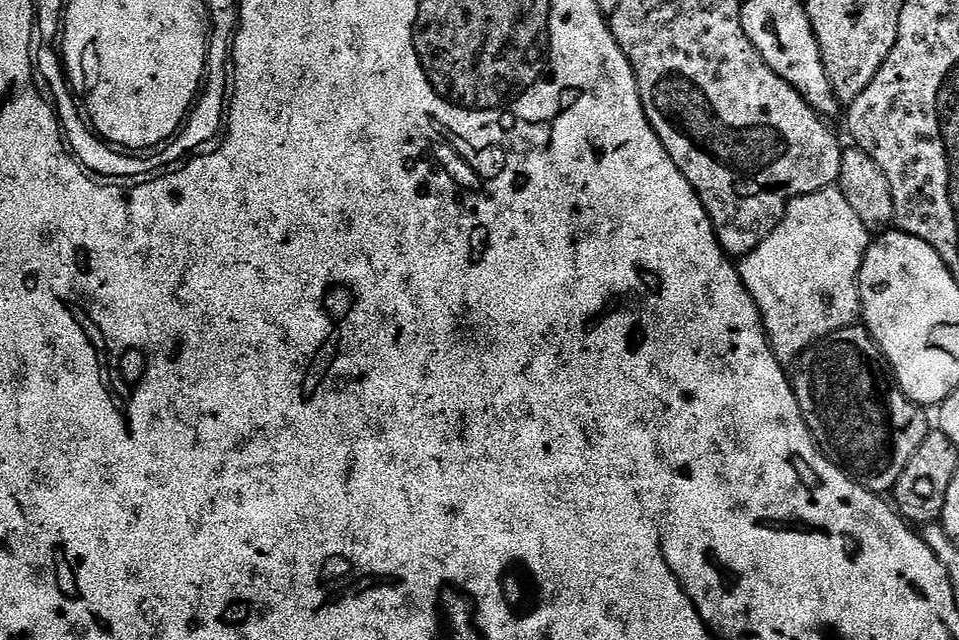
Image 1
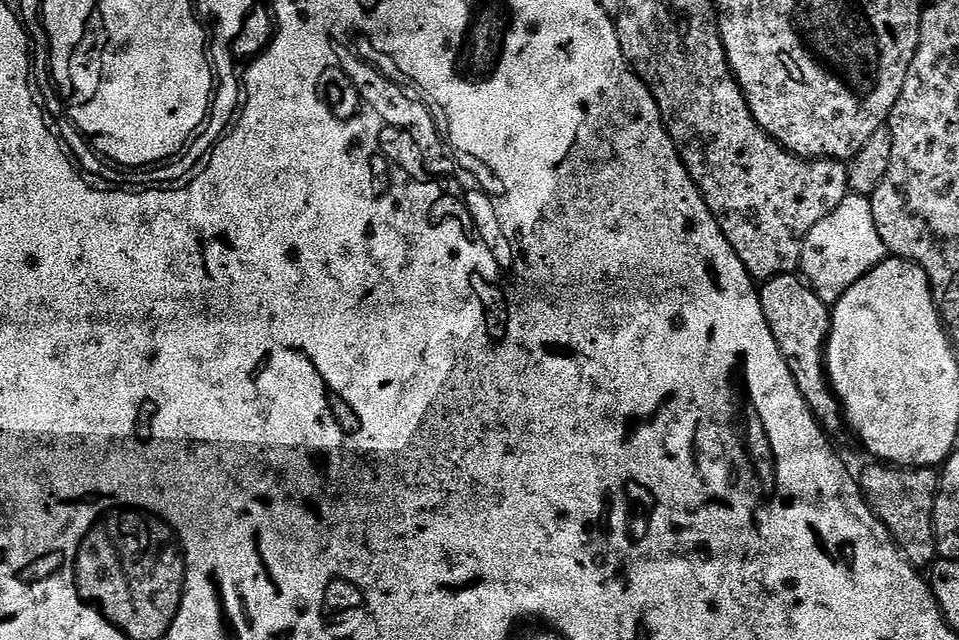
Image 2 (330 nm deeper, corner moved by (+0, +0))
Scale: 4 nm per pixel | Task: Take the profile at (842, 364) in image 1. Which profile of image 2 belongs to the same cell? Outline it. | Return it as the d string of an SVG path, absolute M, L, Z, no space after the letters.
M796 274L772 276L759 285L758 291L762 314L766 314L774 342L778 342L778 350L784 352L786 366L790 366L790 374L794 374L794 382L798 382L798 390L802 390L802 398L806 398L810 410L816 415L816 421L825 433L845 431L844 414L836 393L832 391L826 367L828 333L832 330L829 305L822 302L815 288Z

